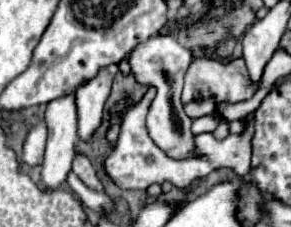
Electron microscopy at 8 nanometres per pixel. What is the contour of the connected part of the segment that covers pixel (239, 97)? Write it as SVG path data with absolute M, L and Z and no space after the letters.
M199 57L191 63L185 75L185 87L181 101L189 103L195 97L215 99L217 103L229 101L245 101L251 99L259 85L253 85L247 75L247 67L243 59L235 59L231 63L219 63L215 59Z

